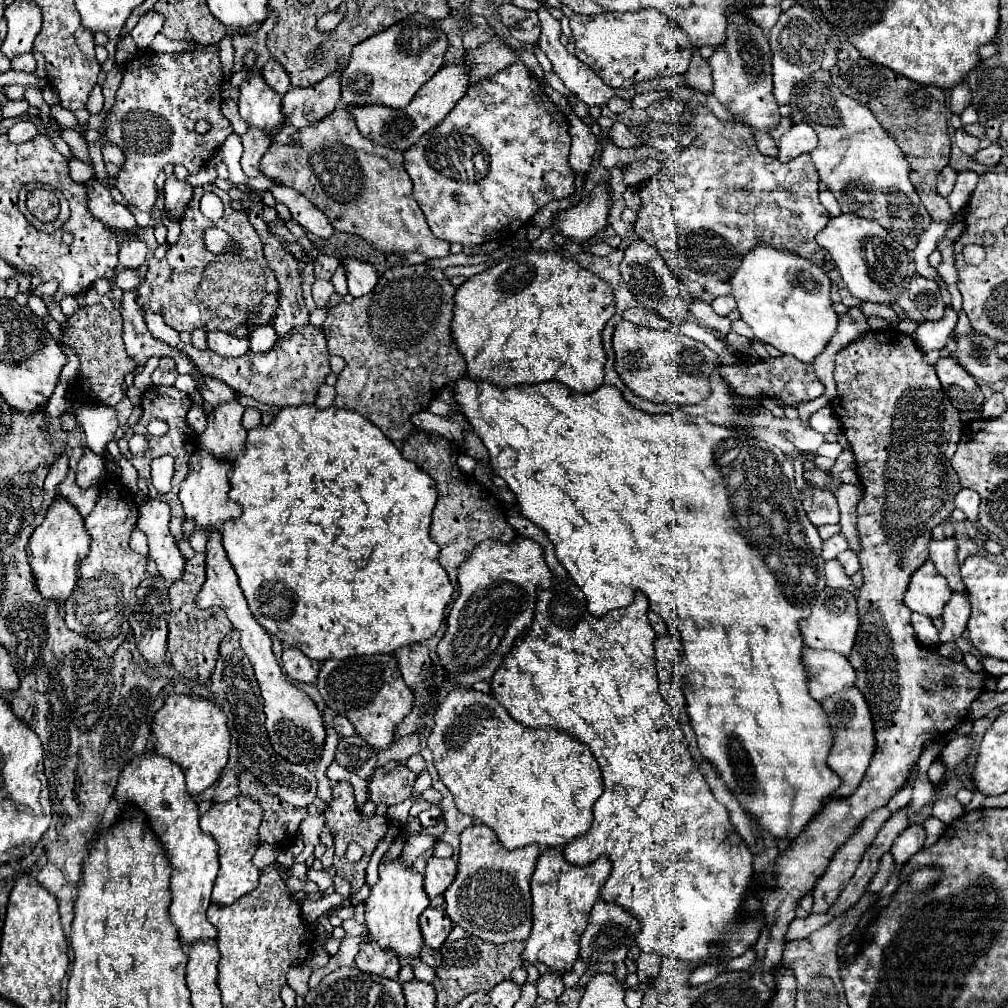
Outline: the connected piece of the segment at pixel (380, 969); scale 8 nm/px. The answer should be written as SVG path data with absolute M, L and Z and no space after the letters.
M362 941L356 956L356 968L376 976L396 978L400 970L400 962L392 954L382 952L382 948L372 941Z

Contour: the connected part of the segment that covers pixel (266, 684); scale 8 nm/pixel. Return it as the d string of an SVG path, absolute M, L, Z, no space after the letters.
M214 532L208 536L208 554L206 554L206 582L198 594L198 606L202 608L212 608L218 606L222 610L226 610L230 622L234 624L234 628L242 634L240 638L240 646L246 652L246 656L252 662L252 668L256 672L258 684L260 684L260 692L264 698L264 714L266 714L266 730L272 742L272 748L284 756L290 762L316 762L320 758L322 746L324 746L324 738L326 738L326 730L322 724L322 714L318 712L316 704L310 700L308 694L304 694L300 688L296 688L292 682L286 680L282 668L278 666L274 654L272 654L272 640L266 634L266 630L252 618L250 608L246 604L246 598L238 586L238 578L234 568L230 566L226 552L222 548L222 540L220 540L220 532Z

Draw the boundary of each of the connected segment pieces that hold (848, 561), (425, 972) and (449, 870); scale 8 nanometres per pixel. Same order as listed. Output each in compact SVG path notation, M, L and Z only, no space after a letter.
M844 550L842 554L838 554L838 560L842 562L842 566L846 568L846 574L852 576L856 570L860 570L860 562L858 556L852 550Z
M418 960L418 962L408 962L412 968L414 968L414 978L416 980L420 980L420 982L434 982L436 980L436 970L434 968L430 968L430 966L426 966L422 960Z
M430 856L426 862L424 874L424 888L430 898L436 898L446 892L456 876L456 862L452 858L436 858Z

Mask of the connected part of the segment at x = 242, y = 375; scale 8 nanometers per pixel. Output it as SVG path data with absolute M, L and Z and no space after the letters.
M142 310L144 322L150 332L156 334L156 338L166 340L172 346L178 346L182 352L186 352L192 362L202 370L202 374L222 380L228 384L234 392L240 396L250 396L262 404L276 404L276 406L300 406L300 404L314 404L318 388L324 384L326 376L330 374L330 364L328 364L328 350L326 350L326 340L320 328L314 326L300 326L290 330L282 340L278 340L270 352L266 354L246 354L240 358L222 358L214 354L212 350L198 350L192 344L182 344L178 338L178 332L172 330L160 314Z

